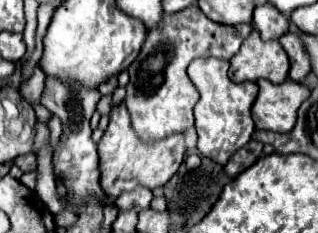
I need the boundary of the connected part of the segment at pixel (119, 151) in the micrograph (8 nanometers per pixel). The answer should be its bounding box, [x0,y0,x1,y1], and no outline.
[98,102,184,196]

